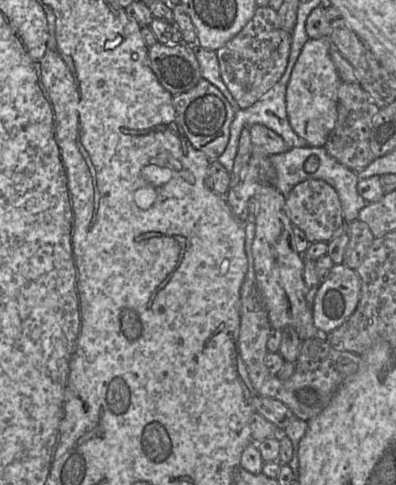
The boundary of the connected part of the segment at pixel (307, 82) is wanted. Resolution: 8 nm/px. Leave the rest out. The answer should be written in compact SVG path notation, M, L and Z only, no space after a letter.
M327 36L318 39L309 38L302 47L286 88L286 111L289 123L293 131L311 147L323 147L326 144L338 117L338 88L342 80L330 56L331 45Z

